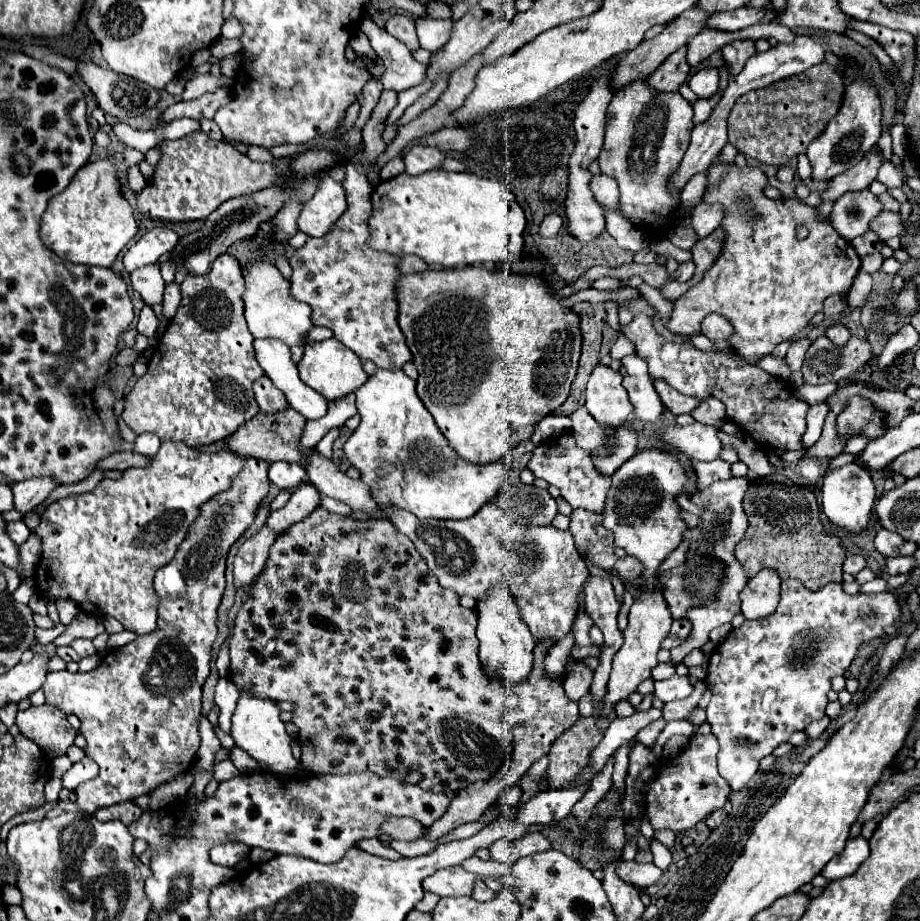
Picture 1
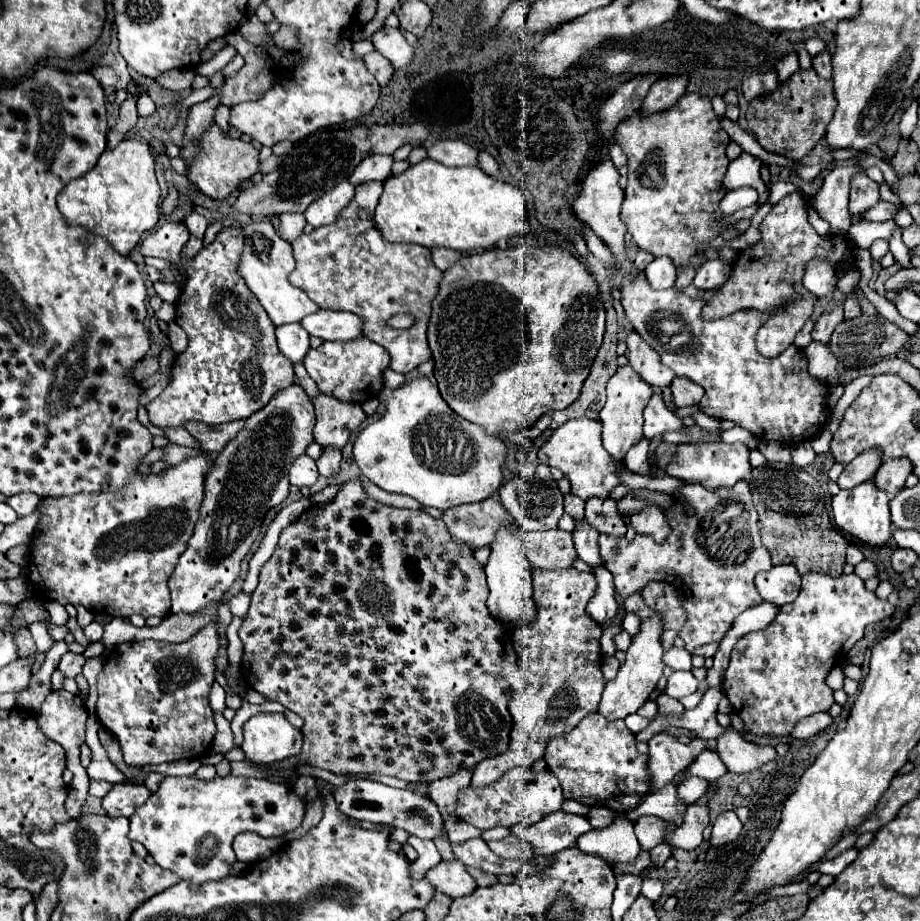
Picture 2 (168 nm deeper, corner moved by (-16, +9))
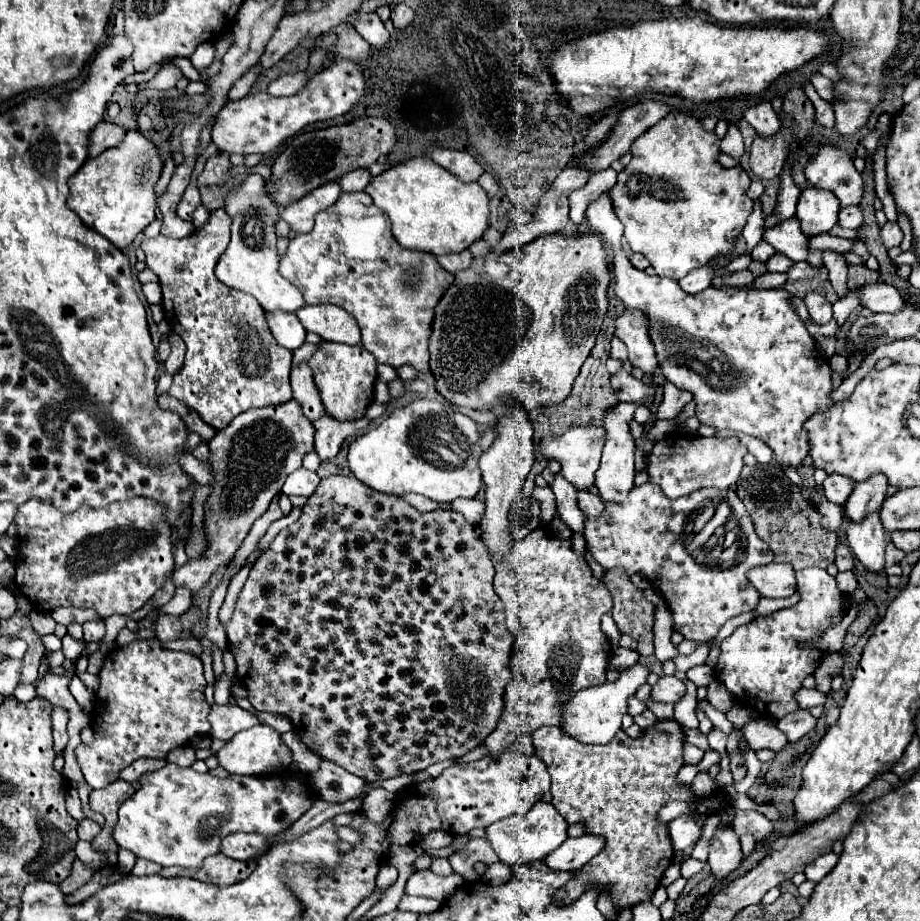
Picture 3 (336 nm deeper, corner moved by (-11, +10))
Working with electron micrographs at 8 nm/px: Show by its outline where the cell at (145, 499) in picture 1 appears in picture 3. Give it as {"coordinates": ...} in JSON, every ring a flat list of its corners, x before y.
{"coordinates":[[125,499,125,501,117,501,117,503,111,503,107,507,99,507,99,509,93,509,93,507,81,507,79,511,75,513,61,513,57,511,53,505,47,505,47,503,41,503,41,501,27,501,25,505,21,505,17,509,17,515,15,515,15,525,19,527,17,531,17,537,21,541,21,557,15,561,15,585,17,589,21,587,21,593,25,597,31,599,31,603,39,609,39,611,53,611,57,607,79,607,79,609,95,609,97,615,101,619,107,619,109,615,115,615,115,613,121,613,121,615,127,615,127,613,133,613,137,609,141,609,153,595,155,591,165,583,165,577,167,573,173,571,173,543,171,543,171,527,167,525,167,521,163,519,163,507,157,505,155,501,151,499]]}

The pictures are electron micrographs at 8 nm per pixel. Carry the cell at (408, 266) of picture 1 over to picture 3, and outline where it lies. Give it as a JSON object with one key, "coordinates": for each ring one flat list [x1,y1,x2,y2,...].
{"coordinates":[[465,249,465,251,461,251,461,253,451,253,451,255,441,255,441,257,437,257,437,261,439,261,439,265,445,269,445,271,449,271,449,273,457,273,457,271,461,271,461,269,467,269,469,265,471,265,471,253]]}

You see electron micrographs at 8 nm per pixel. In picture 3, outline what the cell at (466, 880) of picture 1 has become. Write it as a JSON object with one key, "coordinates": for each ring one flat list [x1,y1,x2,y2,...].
{"coordinates":[[415,871,405,885,407,895,419,895,419,897,433,897,437,901,447,901,455,889,463,883,463,877,453,873,449,877,439,877,431,871]]}

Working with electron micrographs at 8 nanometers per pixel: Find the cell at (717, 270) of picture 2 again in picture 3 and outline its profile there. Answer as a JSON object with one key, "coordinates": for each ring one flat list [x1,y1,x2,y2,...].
{"coordinates":[[717,265,715,267,699,267,695,271,691,271,687,277,683,277,679,281,681,289,687,293,699,293,707,287,711,287,711,281,717,277]]}

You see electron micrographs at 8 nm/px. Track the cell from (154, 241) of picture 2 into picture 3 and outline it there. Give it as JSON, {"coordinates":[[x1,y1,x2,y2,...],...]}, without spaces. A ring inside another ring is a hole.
{"coordinates":[[217,209,211,213,209,221,201,229,195,229,187,239,171,239,171,237,157,235,155,239,141,243,141,249,147,255,145,265,151,271,155,271,155,275,159,277,159,285,163,289,165,321,169,323,171,331,179,333,187,345,185,365,177,375,173,375,173,385,169,389,169,395,183,401,189,409,195,409,201,415,201,419,217,431,227,427,235,415,251,407,281,405,291,399,291,385,289,385,291,351,275,343,267,327,263,309,259,307,255,297,225,287,215,277,213,271,215,263,229,245,229,227,231,227,231,217,223,209],[179,265,183,265,183,271,177,271]]}

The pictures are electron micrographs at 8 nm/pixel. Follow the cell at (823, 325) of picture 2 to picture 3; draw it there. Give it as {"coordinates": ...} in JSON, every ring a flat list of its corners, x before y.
{"coordinates":[[815,291,813,293,807,293,805,295,805,305,807,305,807,311,809,311,809,315,813,317,815,323,823,325,823,323,829,323,831,321,831,317,833,317,831,303,823,295,819,295]]}

